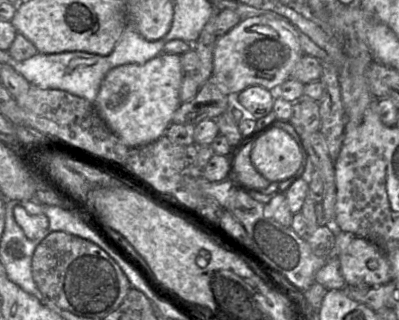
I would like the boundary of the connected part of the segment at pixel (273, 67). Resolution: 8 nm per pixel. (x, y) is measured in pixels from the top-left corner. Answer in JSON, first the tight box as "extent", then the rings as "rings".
{"extent":[212,16,303,97],"rings":[[[269,16],[242,19],[234,28],[217,38],[213,50],[212,81],[230,97],[247,87],[258,85],[272,90],[290,78],[303,51],[296,36]]]}

